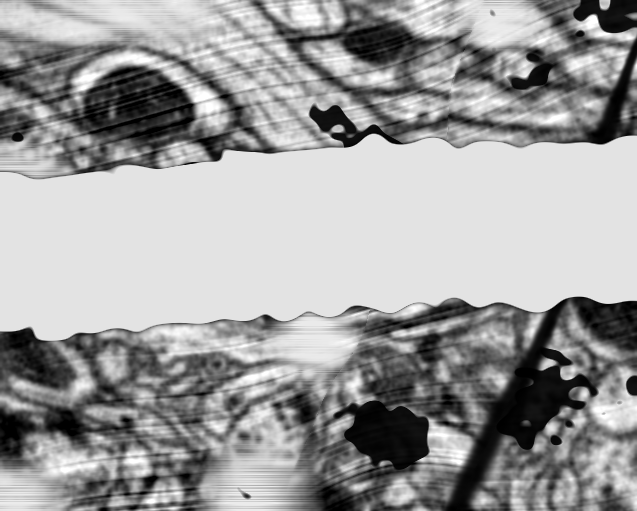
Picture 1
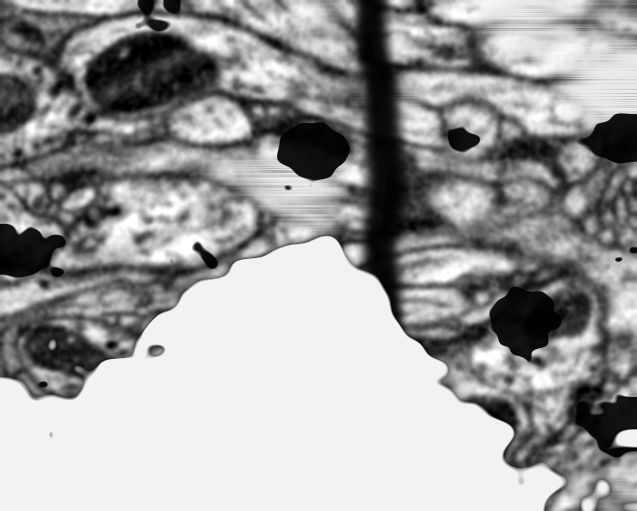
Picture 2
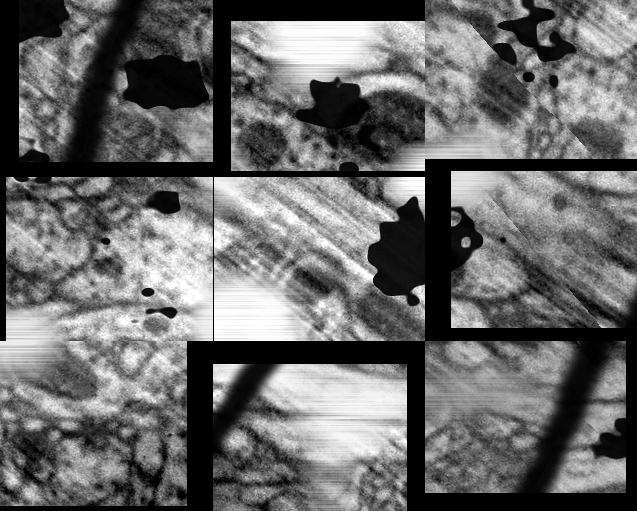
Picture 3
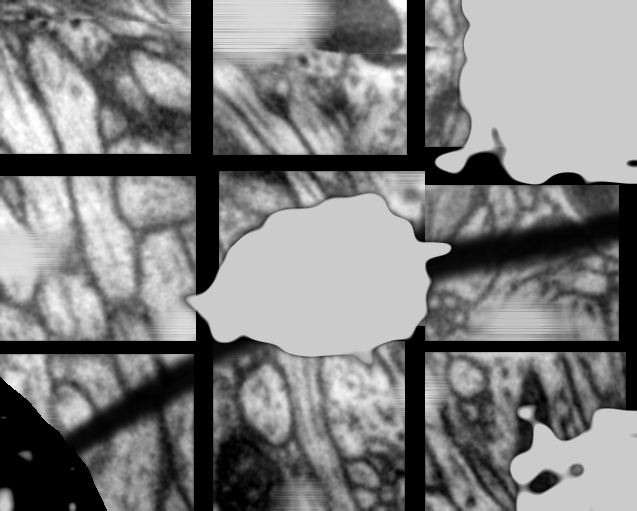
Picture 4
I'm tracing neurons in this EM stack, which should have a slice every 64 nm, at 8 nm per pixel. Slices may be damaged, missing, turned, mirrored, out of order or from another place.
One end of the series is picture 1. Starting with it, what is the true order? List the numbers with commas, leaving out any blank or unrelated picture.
1, 3, 2, 4

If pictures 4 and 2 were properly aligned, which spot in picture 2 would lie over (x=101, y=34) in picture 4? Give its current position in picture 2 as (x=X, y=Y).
(x=571, y=176)

